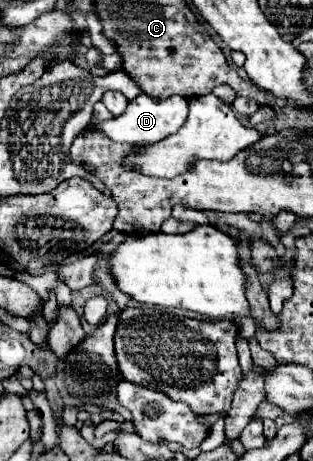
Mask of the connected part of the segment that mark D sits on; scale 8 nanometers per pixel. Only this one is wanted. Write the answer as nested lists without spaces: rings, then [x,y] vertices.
[[[140,94],[136,100],[132,100],[126,108],[126,112],[112,120],[92,120],[90,126],[98,132],[106,134],[114,142],[128,142],[128,144],[152,144],[158,142],[174,132],[180,130],[180,126],[188,118],[188,102],[182,96],[170,96],[164,100],[150,98],[148,94]]]

